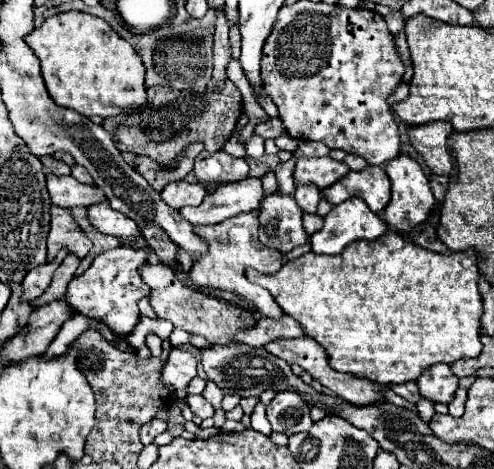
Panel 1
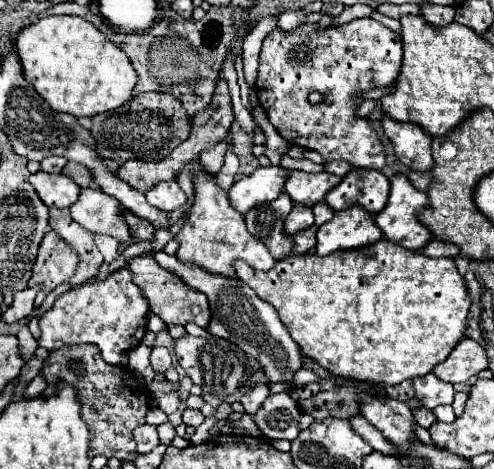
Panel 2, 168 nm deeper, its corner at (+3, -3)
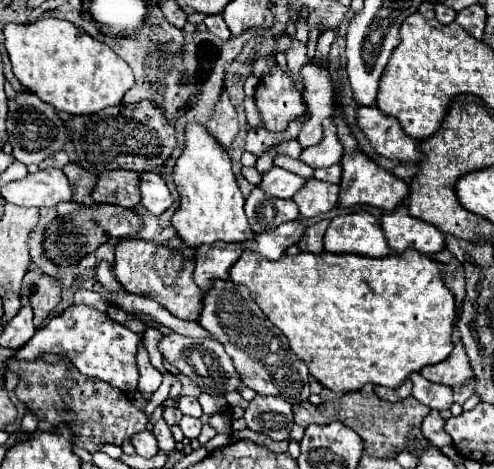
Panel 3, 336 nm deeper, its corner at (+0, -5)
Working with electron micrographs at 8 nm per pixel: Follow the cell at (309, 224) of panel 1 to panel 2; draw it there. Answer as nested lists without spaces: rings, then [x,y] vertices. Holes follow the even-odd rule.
[[[310,227],[308,231],[300,231],[300,233],[294,237],[294,249],[292,249],[292,253],[294,253],[294,255],[304,255],[304,253],[308,253],[314,245],[316,245],[316,229]]]

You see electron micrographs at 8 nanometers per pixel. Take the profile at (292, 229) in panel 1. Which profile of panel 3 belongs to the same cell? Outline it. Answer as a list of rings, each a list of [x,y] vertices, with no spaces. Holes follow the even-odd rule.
[[[257,187],[251,191],[251,195],[245,201],[245,213],[251,229],[257,235],[279,227],[283,221],[293,221],[299,217],[299,209],[295,201],[269,197]]]

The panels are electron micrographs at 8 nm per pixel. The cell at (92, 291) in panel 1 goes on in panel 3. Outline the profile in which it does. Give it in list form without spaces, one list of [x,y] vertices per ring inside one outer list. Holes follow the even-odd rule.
[[[71,305],[61,315],[49,319],[43,329],[37,329],[31,341],[13,357],[19,361],[33,361],[45,353],[57,353],[67,357],[83,375],[107,381],[125,393],[133,393],[139,379],[135,365],[139,343],[141,333],[133,333],[131,329],[115,323],[111,317],[107,317],[107,313],[101,313],[89,305]]]

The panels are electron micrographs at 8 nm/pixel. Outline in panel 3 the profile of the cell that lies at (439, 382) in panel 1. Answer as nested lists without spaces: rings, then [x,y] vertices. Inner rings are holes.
[[[411,373],[411,381],[413,381],[413,397],[423,405],[437,411],[449,409],[453,405],[451,387],[427,381],[421,373]]]

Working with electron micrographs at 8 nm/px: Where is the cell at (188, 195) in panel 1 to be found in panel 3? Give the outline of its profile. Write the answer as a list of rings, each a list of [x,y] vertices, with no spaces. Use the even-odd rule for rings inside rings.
[[[141,173],[139,189],[141,189],[141,203],[153,215],[161,215],[173,205],[173,197],[167,189],[167,183],[157,173]]]

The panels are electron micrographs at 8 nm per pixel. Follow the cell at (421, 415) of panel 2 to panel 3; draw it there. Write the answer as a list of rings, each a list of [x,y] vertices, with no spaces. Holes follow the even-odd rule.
[[[431,411],[429,417],[425,417],[421,423],[421,431],[425,439],[429,439],[433,445],[445,447],[445,445],[451,445],[451,437],[443,431],[443,425],[445,425],[445,419],[439,415],[439,411]]]

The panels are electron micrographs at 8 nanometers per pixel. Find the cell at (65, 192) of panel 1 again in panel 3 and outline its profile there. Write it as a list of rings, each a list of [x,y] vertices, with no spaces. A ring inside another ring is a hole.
[[[43,169],[21,181],[7,183],[1,193],[5,201],[21,207],[55,207],[73,197],[71,183],[59,169]]]

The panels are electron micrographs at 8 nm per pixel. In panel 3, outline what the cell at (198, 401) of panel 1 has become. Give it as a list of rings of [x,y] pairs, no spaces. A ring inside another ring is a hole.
[[[183,415],[181,421],[179,421],[179,427],[181,427],[181,431],[185,433],[187,439],[195,439],[195,437],[199,437],[203,423],[201,423],[199,419],[195,419],[195,417],[187,417],[187,415]]]

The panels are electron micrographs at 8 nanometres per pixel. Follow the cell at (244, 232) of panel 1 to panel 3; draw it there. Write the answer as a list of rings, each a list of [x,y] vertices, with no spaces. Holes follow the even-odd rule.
[[[187,125],[187,143],[183,155],[175,163],[173,181],[181,195],[181,205],[173,215],[173,227],[183,239],[183,249],[199,247],[203,243],[251,241],[255,233],[251,231],[243,205],[245,199],[231,171],[231,159],[227,151],[207,133],[203,125]]]

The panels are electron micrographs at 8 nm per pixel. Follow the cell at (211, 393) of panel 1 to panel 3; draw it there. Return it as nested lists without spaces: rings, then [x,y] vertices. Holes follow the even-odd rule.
[[[179,397],[177,399],[177,409],[183,413],[183,415],[191,415],[191,417],[201,417],[203,411],[201,411],[201,405],[195,397]]]

